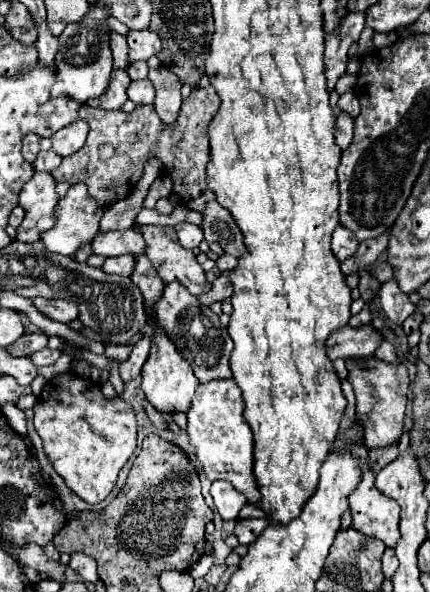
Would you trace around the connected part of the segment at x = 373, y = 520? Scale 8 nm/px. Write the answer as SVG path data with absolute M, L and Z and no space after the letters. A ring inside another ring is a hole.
M352 444L350 446L350 452L354 458L358 458L358 466L362 470L362 480L360 484L356 486L356 490L350 494L350 510L352 510L352 526L356 526L356 530L368 534L368 536L376 536L380 538L386 546L396 546L396 542L400 540L400 530L398 530L398 522L400 522L400 506L378 492L374 480L374 472L370 470L370 464L368 464L368 448L364 444Z

